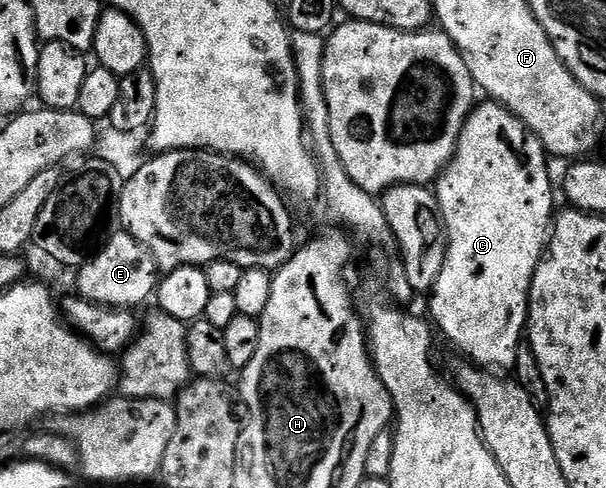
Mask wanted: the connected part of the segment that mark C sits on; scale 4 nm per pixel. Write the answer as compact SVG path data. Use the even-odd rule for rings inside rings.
M497 102L479 103L474 111L466 119L464 130L458 139L458 145L454 151L454 156L450 159L450 164L436 181L436 195L438 205L442 211L442 224L446 227L446 257L444 266L440 270L440 278L436 278L434 291L429 293L430 316L429 319L436 325L437 331L447 336L460 351L466 355L467 361L481 366L486 370L502 370L498 368L513 369L516 362L519 344L523 343L524 333L528 328L528 317L530 315L530 287L532 278L536 274L536 266L540 262L543 250L546 249L546 242L550 238L552 221L556 216L554 208L554 188L550 185L550 168L546 165L548 153L542 147L541 142L534 137L533 132L527 128L525 122L519 116L514 116L507 108L503 108Z

